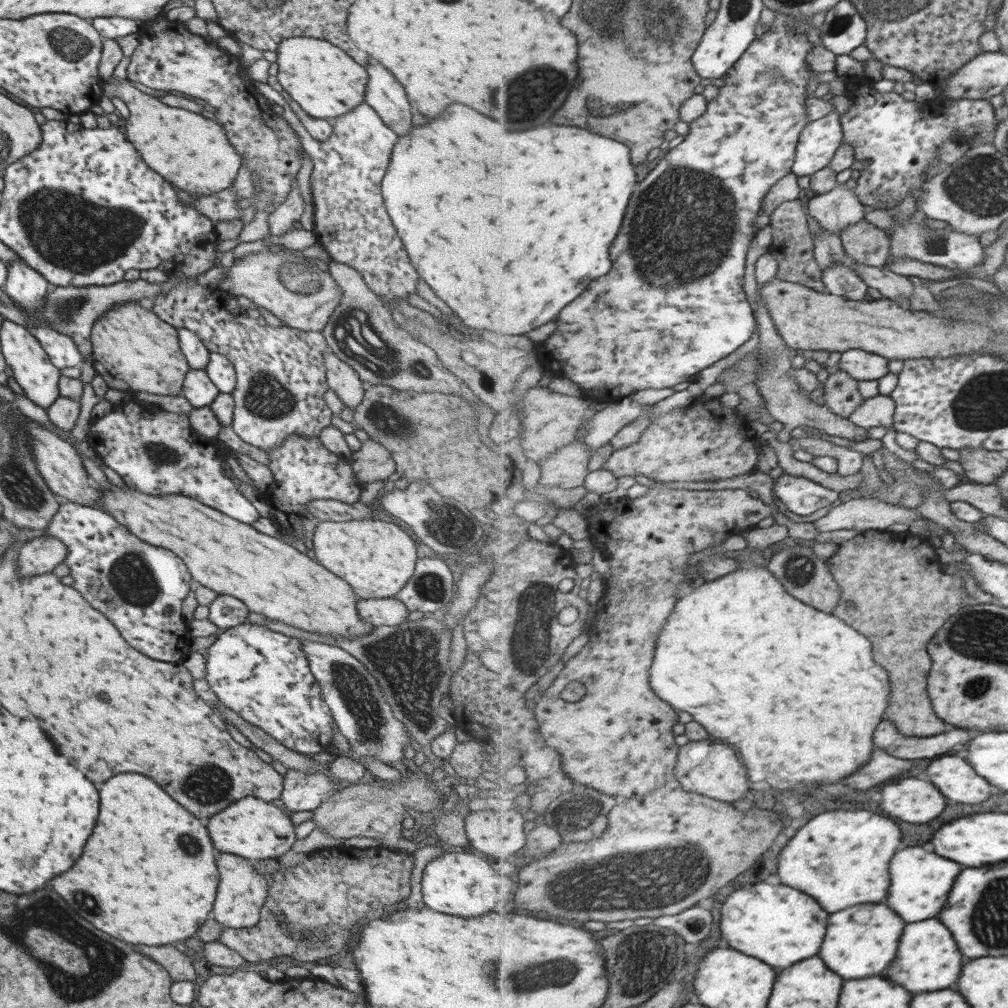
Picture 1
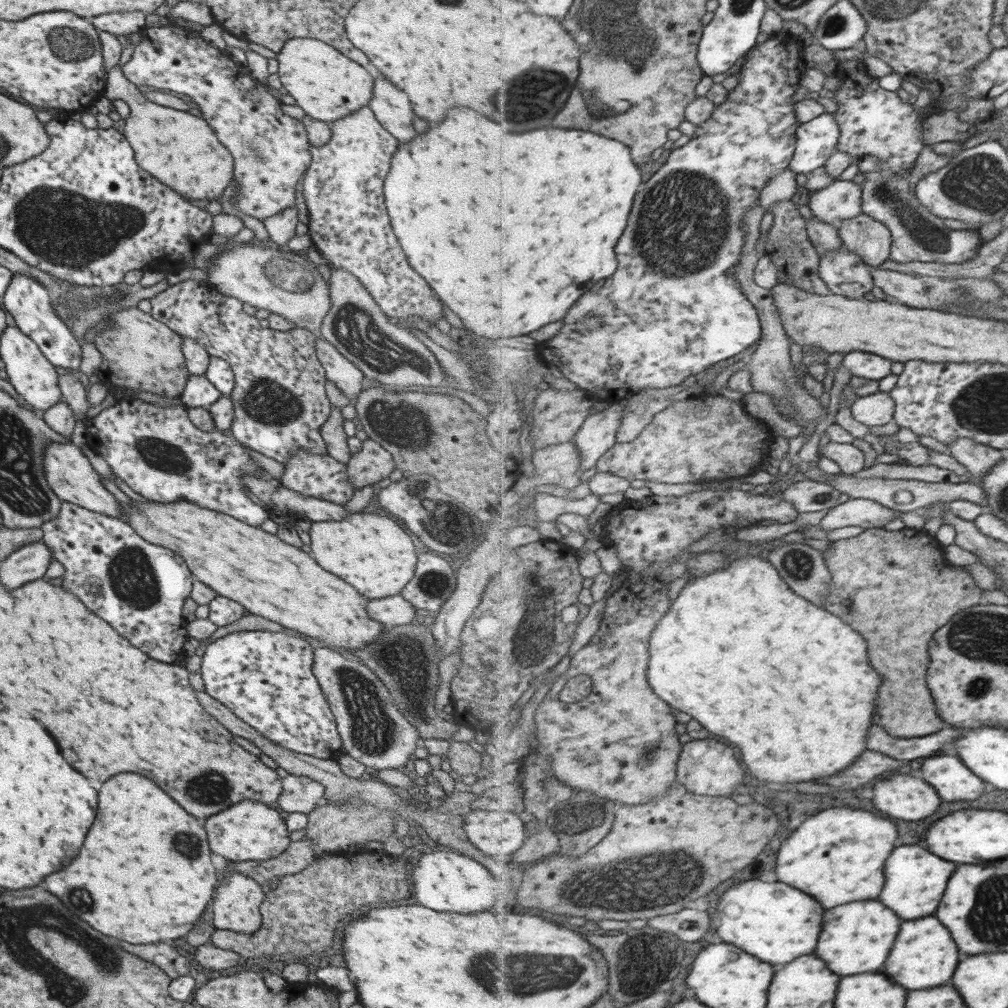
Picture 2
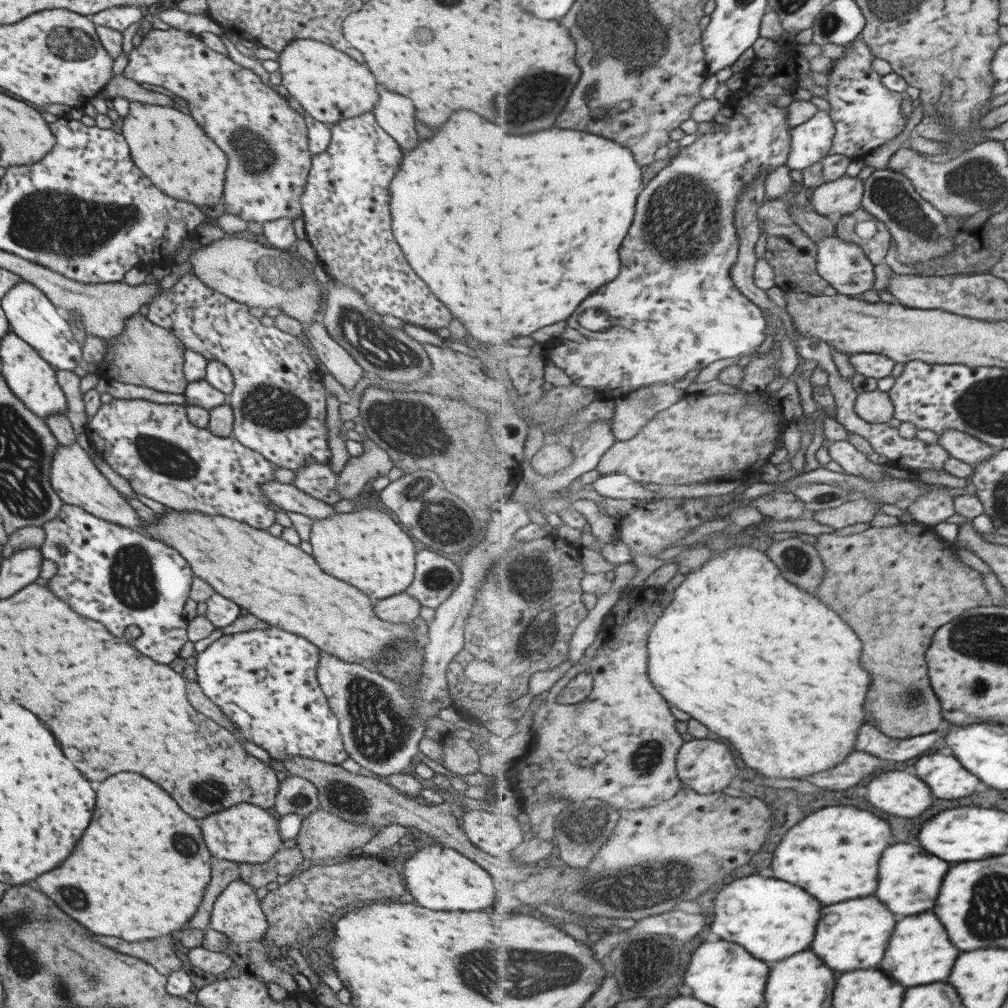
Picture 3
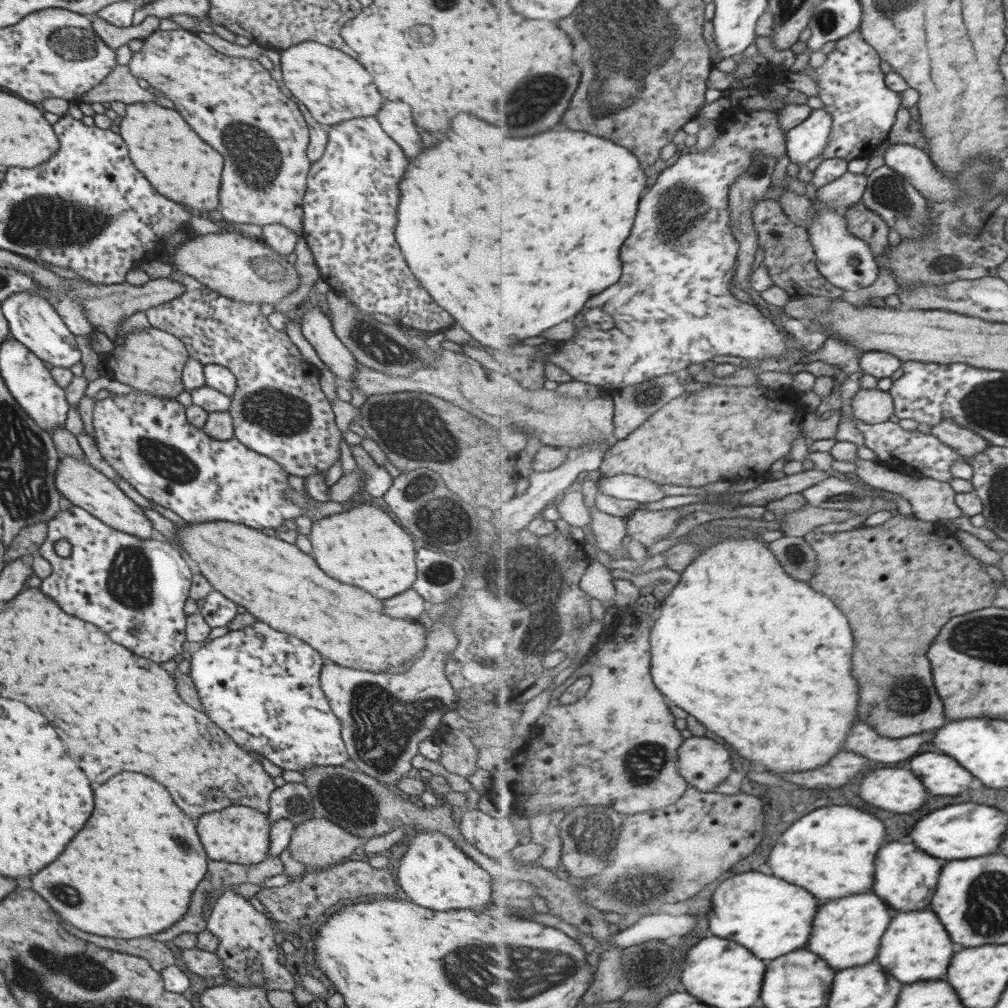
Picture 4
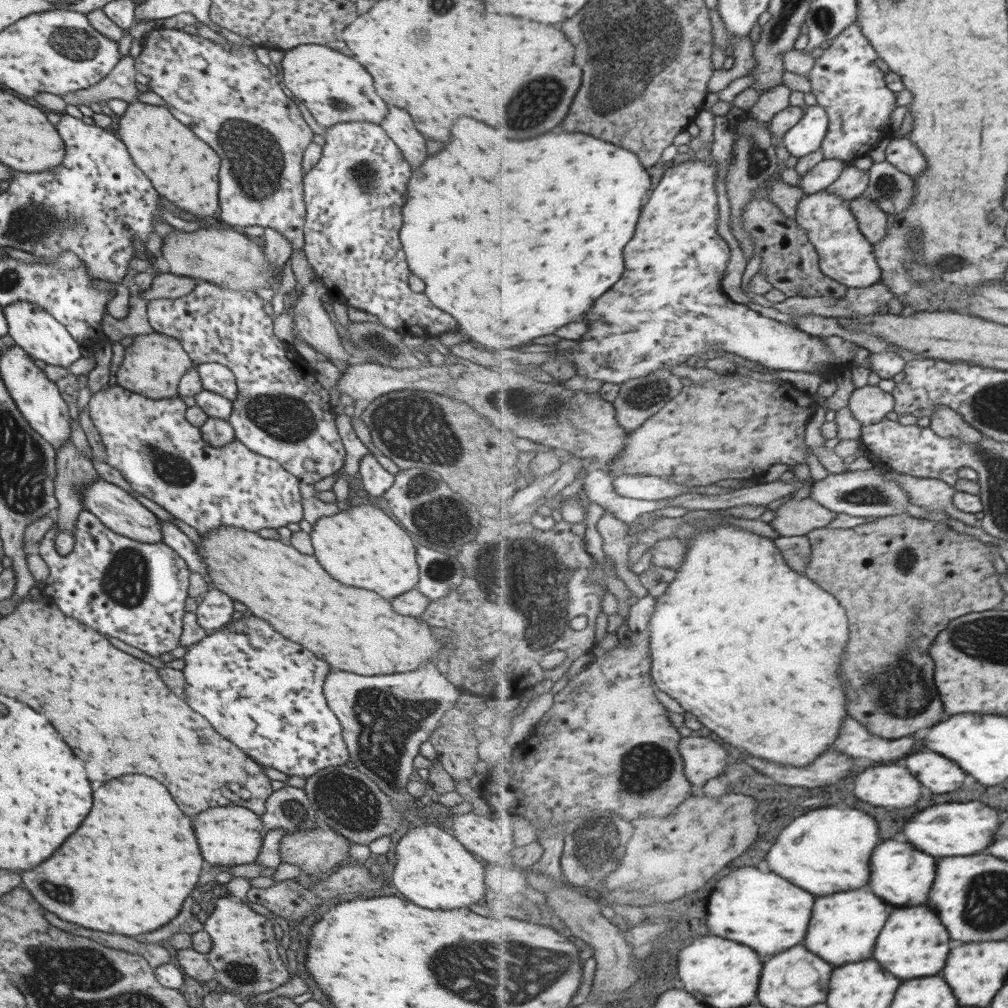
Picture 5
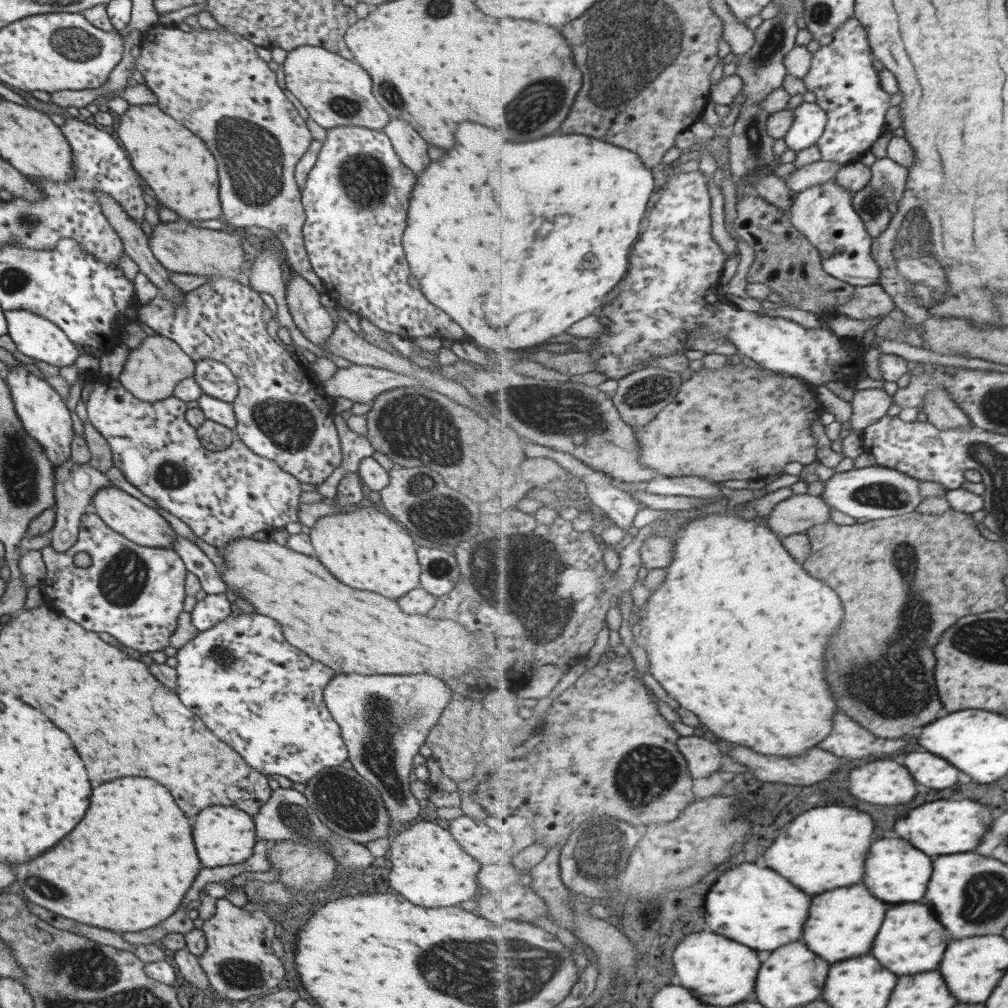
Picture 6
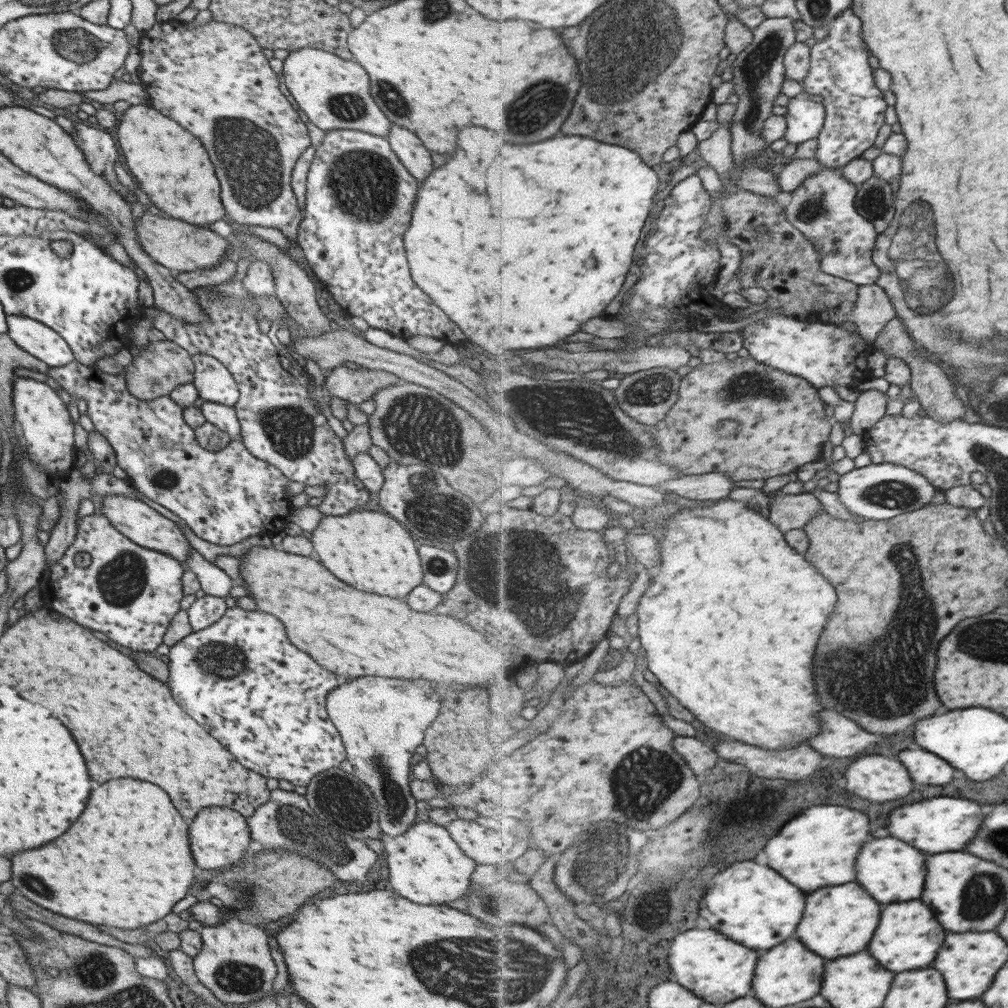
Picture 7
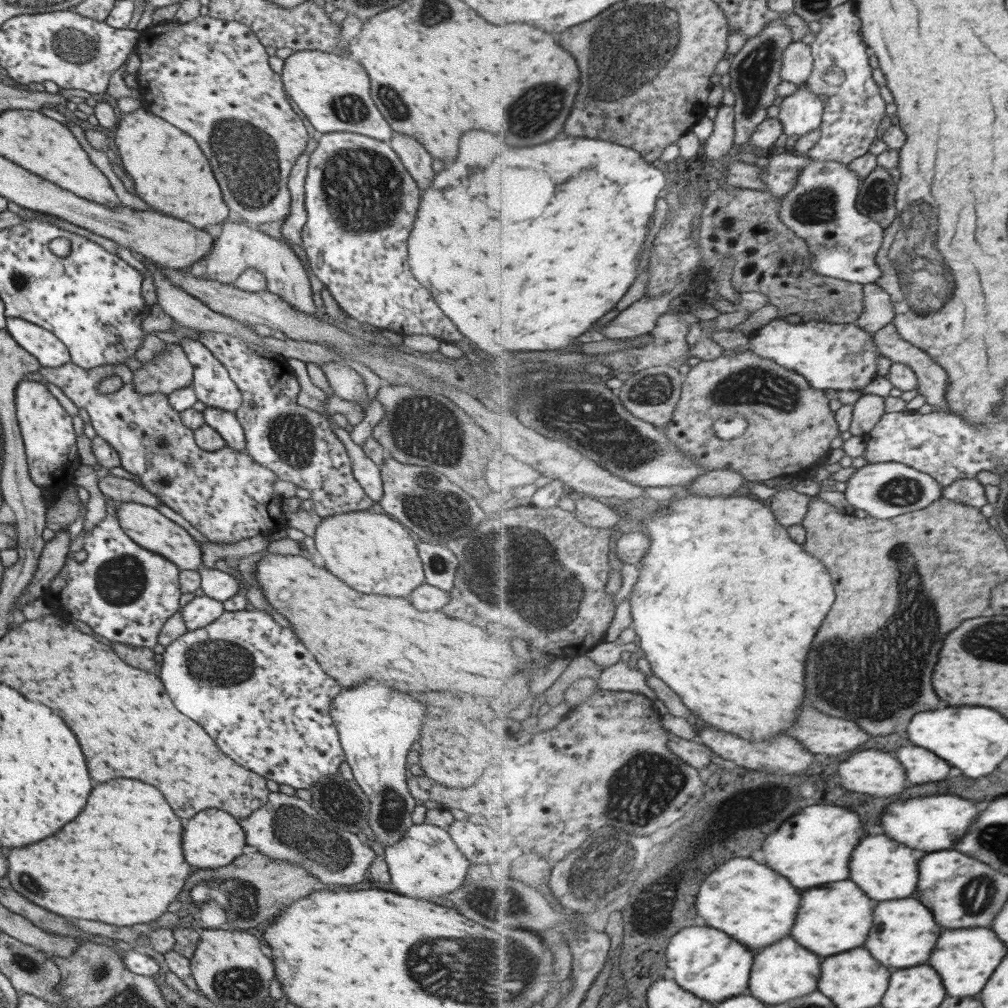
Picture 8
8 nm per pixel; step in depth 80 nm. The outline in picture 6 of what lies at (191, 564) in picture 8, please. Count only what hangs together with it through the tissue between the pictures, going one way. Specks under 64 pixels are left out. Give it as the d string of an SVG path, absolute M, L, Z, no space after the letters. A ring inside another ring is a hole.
M115 486L98 488L93 493L89 509L107 527L137 545L172 549L173 542L177 538L173 529L159 514L135 499L134 494L127 494Z

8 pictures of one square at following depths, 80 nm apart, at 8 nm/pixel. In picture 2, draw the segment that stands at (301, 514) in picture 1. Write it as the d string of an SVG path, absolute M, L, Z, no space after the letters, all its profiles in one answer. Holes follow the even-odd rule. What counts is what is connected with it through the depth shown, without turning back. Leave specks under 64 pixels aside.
M297 449L286 463L282 464L282 473L278 481L289 490L309 496L326 500L337 505L343 505L353 496L354 486L349 482L346 468L342 462L331 458L327 453L318 455L309 451Z

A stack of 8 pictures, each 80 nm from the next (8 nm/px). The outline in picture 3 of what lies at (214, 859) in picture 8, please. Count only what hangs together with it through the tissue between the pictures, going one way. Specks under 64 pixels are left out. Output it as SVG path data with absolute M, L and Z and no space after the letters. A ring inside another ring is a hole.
M239 803L221 810L217 814L209 814L201 822L201 834L207 850L217 856L217 859L231 862L261 864L267 862L279 848L282 841L277 833L275 817L267 809L253 803Z

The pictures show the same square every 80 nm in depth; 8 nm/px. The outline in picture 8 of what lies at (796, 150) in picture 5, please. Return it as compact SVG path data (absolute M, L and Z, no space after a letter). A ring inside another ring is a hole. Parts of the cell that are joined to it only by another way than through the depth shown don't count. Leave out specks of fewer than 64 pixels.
M805 85L797 88L795 95L785 97L780 104L778 117L789 136L805 136L822 126L826 104Z

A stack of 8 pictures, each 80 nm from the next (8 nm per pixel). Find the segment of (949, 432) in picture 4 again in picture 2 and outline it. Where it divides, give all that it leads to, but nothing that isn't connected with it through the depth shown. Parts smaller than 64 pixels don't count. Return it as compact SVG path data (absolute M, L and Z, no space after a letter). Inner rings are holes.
M960 438L953 444L949 444L949 450L973 476L978 478L985 476L994 466L1004 460L1001 450L969 438Z

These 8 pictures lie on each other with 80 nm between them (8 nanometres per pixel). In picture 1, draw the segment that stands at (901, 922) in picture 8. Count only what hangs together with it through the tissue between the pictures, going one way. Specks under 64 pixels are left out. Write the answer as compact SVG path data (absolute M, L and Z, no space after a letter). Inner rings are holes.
M933 918L909 924L905 928L905 938L901 940L901 954L897 954L897 966L889 970L889 978L915 994L935 992L957 984L963 972L963 964L965 964L963 954L959 952L959 946L951 936L949 928L941 920Z

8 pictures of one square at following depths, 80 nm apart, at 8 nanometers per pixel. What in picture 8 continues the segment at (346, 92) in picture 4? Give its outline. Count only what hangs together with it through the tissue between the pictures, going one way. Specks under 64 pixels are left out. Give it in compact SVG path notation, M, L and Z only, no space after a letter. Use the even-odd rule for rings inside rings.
M318 50L293 51L285 58L280 73L287 96L301 110L317 134L348 132L389 142L391 128L375 110L369 98L369 80L357 62L347 62L340 54Z

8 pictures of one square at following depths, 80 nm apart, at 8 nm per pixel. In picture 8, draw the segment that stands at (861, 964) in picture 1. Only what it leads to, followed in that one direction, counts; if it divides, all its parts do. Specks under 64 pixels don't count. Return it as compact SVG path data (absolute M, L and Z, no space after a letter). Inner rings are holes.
M829 882L821 888L805 890L803 898L805 902L801 902L801 918L797 918L797 926L793 926L791 934L797 942L801 942L801 946L821 956L833 956L865 944L873 928L877 902L871 900L855 882Z

